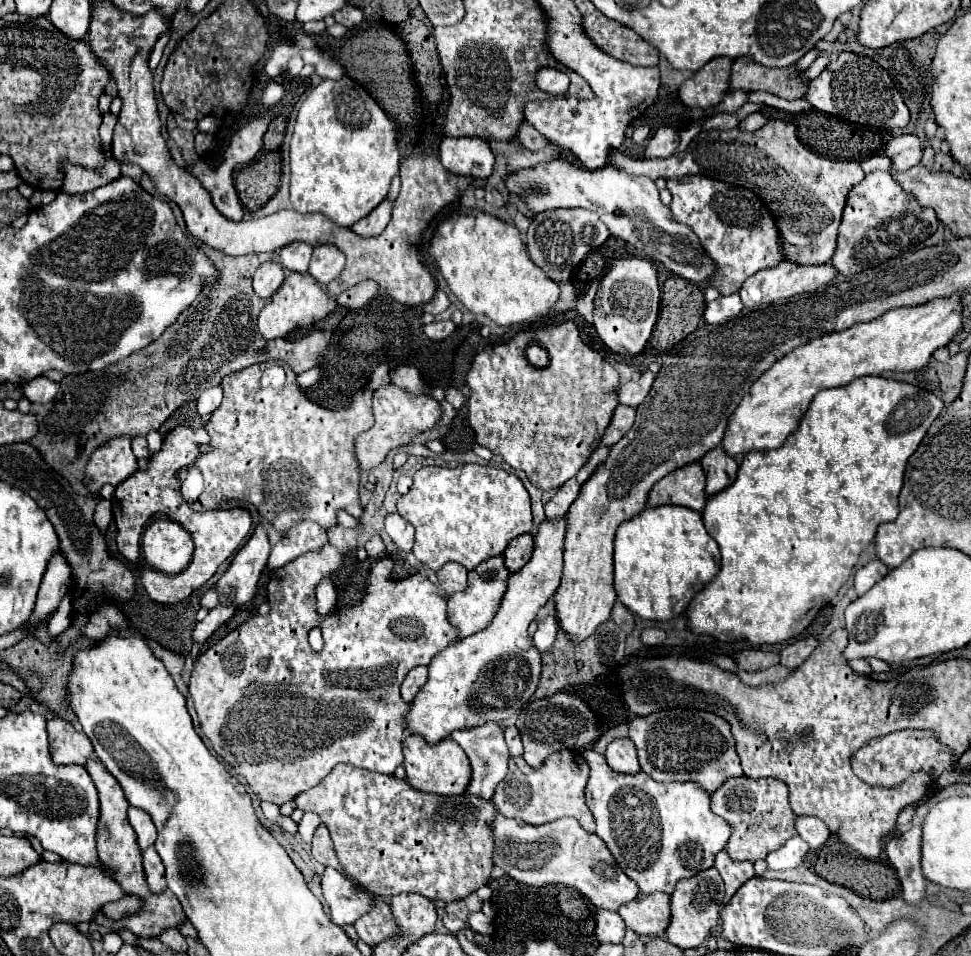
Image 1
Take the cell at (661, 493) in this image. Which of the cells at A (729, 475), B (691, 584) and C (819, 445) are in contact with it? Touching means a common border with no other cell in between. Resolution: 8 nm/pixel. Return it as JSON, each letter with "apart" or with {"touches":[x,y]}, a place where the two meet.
{"A":{"touches":[705,478]},"B":{"touches":[675,504]},"C":{"touches":[705,503]}}

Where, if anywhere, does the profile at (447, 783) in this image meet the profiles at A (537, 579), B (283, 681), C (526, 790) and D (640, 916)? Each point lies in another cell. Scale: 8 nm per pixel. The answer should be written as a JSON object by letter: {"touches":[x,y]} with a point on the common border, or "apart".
{"A":{"touches":[427,739]},"B":{"touches":[402,749]},"C":"apart","D":"apart"}

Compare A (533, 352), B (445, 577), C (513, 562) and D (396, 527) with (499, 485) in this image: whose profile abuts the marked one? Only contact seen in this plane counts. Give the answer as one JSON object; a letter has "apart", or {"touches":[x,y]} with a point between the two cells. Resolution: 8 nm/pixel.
{"A":"apart","B":{"touches":[454,562]},"C":{"touches":[513,538]},"D":{"touches":[412,525]}}

